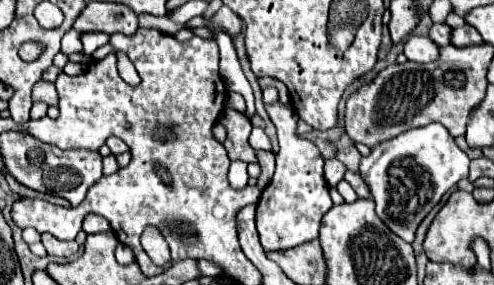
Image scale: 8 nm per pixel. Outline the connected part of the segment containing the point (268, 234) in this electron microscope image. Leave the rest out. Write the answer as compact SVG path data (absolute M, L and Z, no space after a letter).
M280 101L266 105L266 113L276 125L280 151L276 153L276 171L272 181L266 185L258 199L256 209L256 227L260 233L260 243L266 251L282 251L306 241L318 239L318 229L324 213L330 211L332 199L328 195L328 183L324 179L324 157L320 155L318 147L296 135L298 127L298 113L288 103L282 105Z

